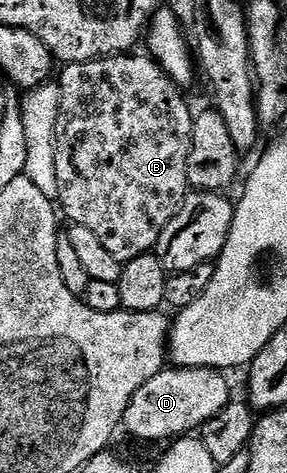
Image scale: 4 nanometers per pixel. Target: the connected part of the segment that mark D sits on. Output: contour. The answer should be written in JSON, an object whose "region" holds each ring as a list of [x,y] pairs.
{"region":[[[172,366],[159,371],[157,377],[151,377],[133,393],[133,401],[129,401],[123,414],[122,430],[127,430],[135,439],[148,439],[151,443],[198,432],[203,424],[217,417],[217,413],[232,402],[231,387],[223,375],[226,374],[214,367]]]}

